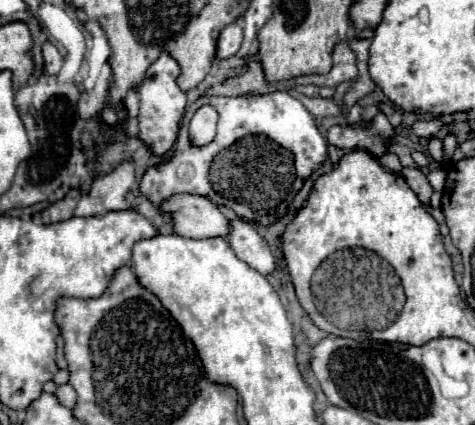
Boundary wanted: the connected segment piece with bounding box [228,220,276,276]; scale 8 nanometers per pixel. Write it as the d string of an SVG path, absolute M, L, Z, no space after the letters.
M234 220L232 232L228 236L228 244L232 246L234 254L244 260L250 268L260 272L262 276L268 276L276 268L276 260L268 248L268 242L254 230L250 222Z

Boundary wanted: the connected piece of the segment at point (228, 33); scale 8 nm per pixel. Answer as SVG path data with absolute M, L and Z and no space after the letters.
M238 22L228 24L228 26L220 32L220 38L218 38L218 50L216 50L216 58L218 58L218 60L224 60L224 58L234 56L234 54L240 50L242 40L244 40L242 26L240 26Z

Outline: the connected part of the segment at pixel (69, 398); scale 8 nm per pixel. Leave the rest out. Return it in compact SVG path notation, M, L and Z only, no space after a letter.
M70 384L58 386L56 396L58 396L58 400L60 400L66 408L74 408L74 404L76 404L76 392L74 392L74 388L72 388Z

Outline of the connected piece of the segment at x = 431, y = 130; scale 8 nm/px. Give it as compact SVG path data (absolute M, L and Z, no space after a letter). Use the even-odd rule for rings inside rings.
M434 118L430 122L416 122L414 124L414 132L416 136L422 136L422 138L432 138L436 136L436 132L444 126L444 122L440 118Z

